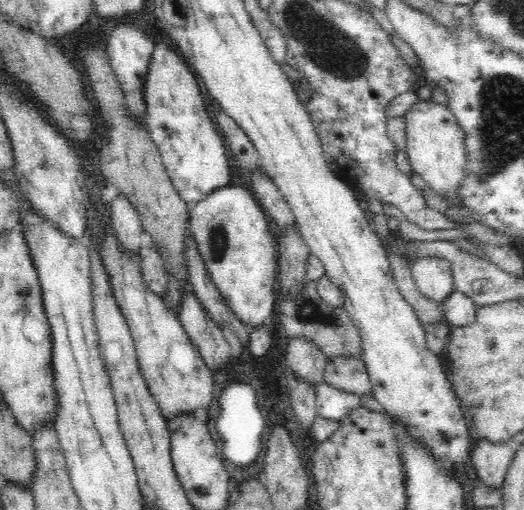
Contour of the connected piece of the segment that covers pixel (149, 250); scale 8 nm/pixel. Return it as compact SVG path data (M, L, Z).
M142 233L142 244L137 254L139 256L139 267L142 278L147 287L160 298L167 289L167 272L164 261L159 252L154 248L154 240L148 233Z

